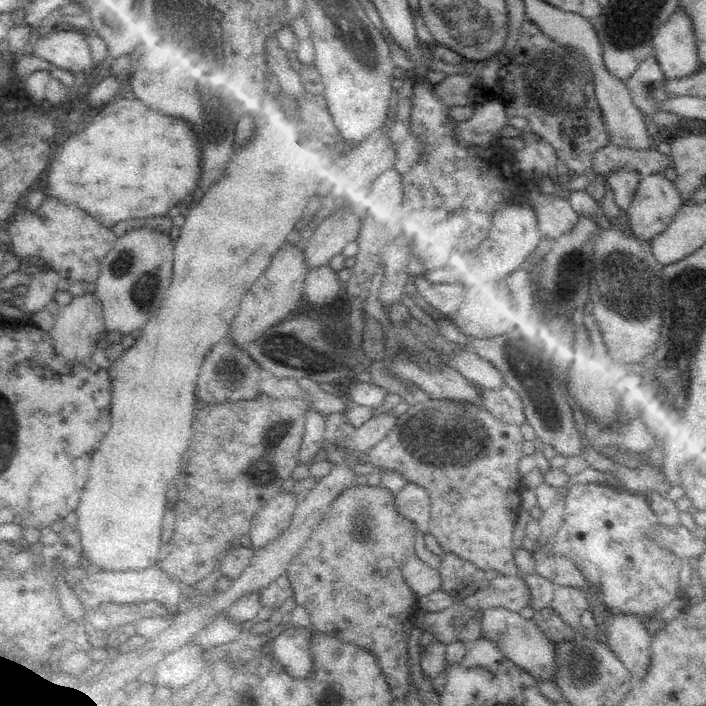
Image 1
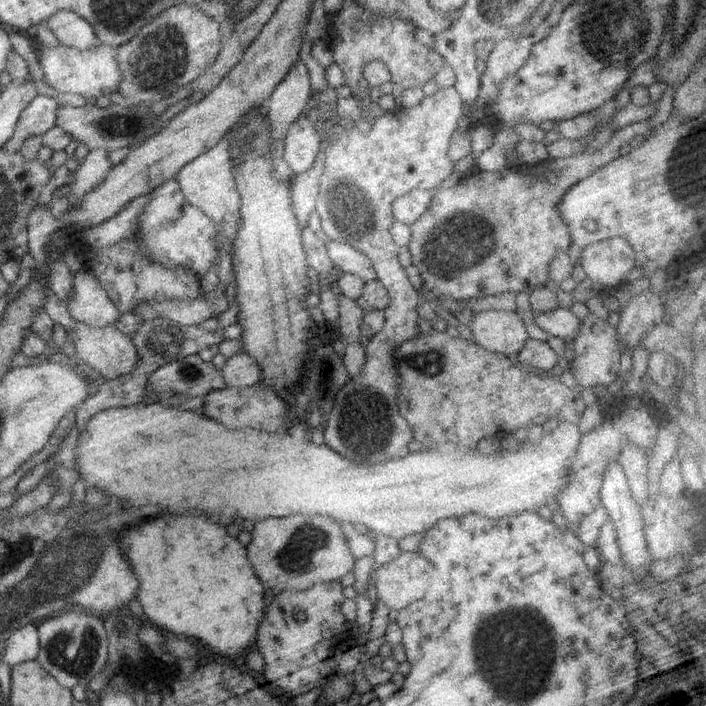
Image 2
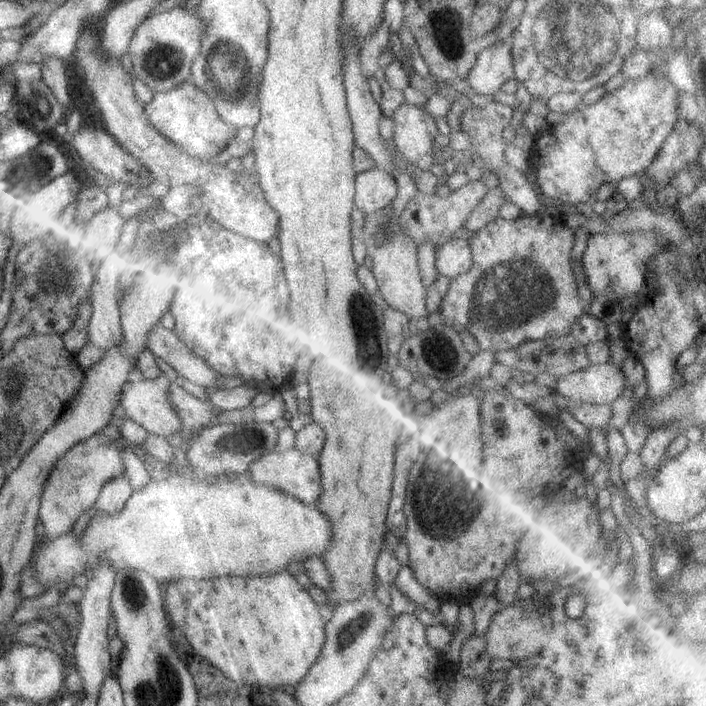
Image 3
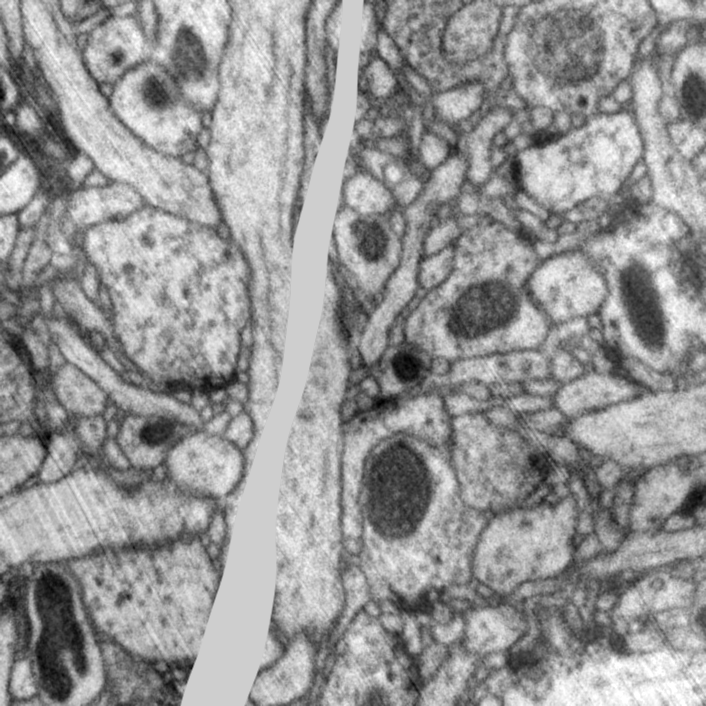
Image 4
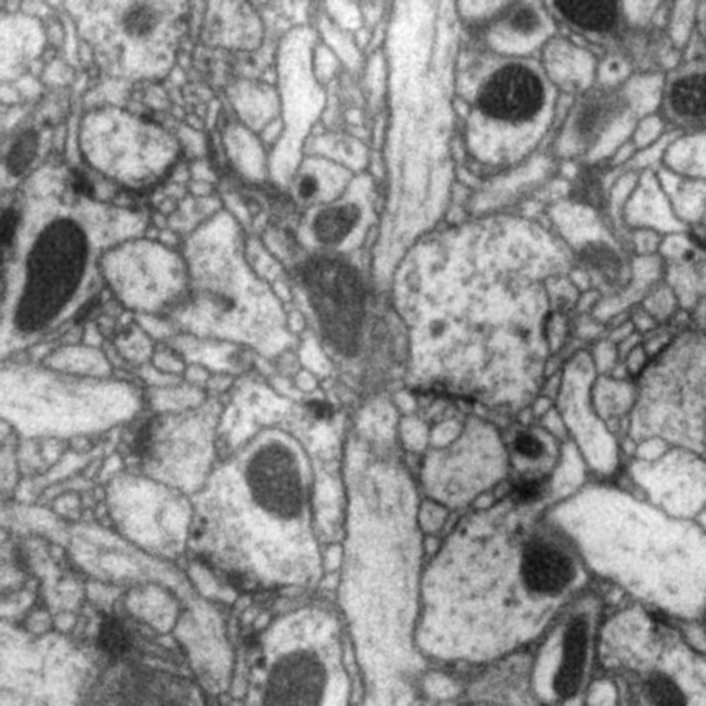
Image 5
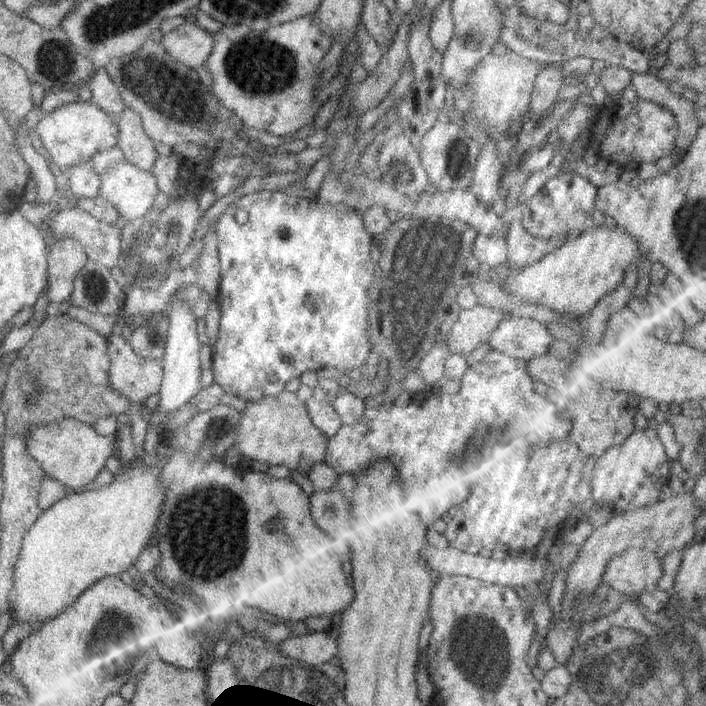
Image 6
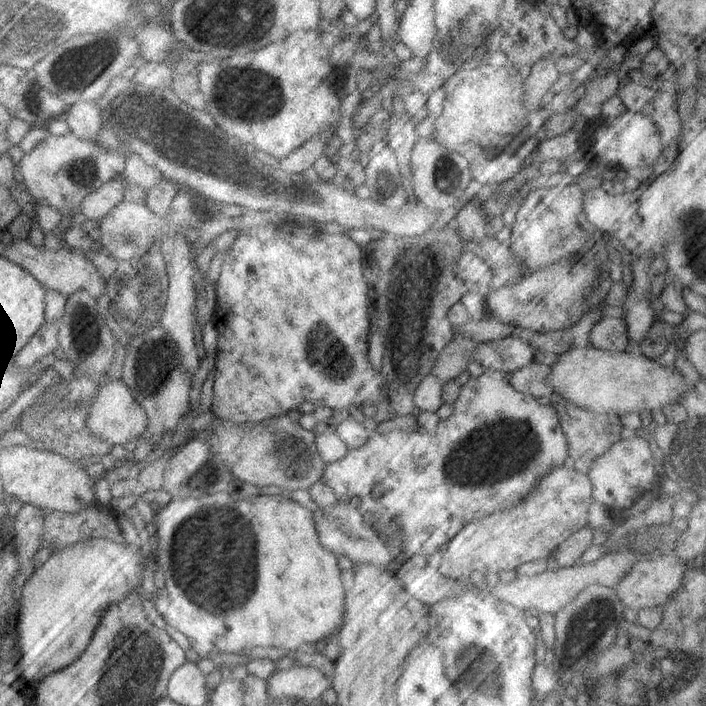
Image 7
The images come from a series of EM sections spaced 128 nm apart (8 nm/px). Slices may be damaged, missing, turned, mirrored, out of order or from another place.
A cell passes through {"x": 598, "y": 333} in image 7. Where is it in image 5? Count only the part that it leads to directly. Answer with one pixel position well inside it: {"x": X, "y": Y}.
{"x": 137, "y": 348}

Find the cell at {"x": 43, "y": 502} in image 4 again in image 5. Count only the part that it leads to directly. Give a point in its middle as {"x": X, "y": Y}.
{"x": 671, "y": 563}

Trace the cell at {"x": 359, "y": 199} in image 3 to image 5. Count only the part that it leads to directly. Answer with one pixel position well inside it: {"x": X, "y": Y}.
{"x": 320, "y": 181}

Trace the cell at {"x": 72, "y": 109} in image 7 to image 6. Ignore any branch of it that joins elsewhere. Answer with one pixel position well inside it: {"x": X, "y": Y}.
{"x": 104, "y": 94}

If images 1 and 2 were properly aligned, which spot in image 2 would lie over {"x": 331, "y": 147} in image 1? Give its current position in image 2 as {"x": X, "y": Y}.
{"x": 117, "y": 393}

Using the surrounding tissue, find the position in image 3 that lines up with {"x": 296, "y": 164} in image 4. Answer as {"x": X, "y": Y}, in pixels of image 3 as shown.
{"x": 343, "y": 165}

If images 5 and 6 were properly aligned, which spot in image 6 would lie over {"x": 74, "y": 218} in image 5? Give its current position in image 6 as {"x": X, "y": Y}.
{"x": 689, "y": 194}

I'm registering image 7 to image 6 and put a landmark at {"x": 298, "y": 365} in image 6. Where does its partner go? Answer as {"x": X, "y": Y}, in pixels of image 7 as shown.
{"x": 299, "y": 390}

